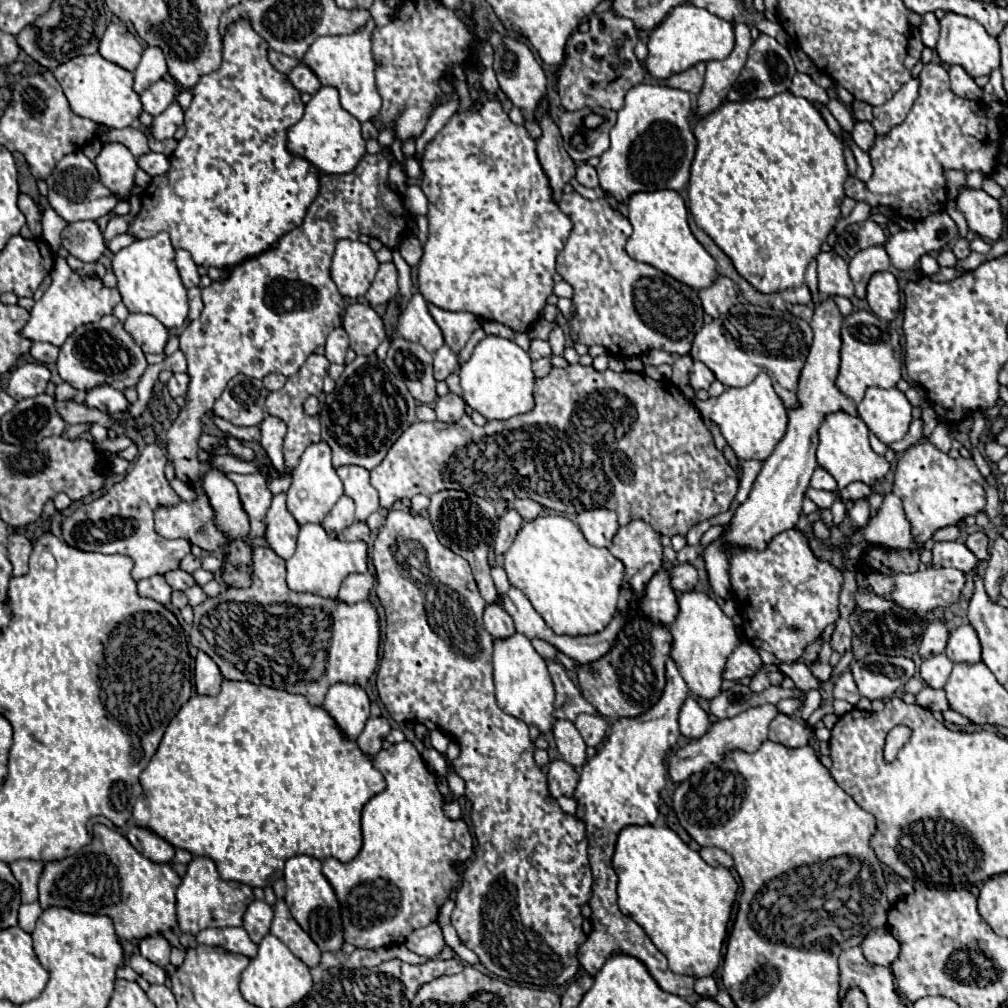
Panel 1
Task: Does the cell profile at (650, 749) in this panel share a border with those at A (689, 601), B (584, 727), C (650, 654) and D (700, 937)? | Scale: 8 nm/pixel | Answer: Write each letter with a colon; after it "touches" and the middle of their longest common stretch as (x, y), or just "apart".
A: touches (681, 675)
B: touches (607, 732)
C: touches (654, 703)
D: touches (629, 915)

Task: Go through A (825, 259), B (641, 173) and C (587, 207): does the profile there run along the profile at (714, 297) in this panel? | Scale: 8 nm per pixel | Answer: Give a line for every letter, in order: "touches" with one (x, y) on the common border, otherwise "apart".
A: apart
B: apart
C: touches (701, 301)

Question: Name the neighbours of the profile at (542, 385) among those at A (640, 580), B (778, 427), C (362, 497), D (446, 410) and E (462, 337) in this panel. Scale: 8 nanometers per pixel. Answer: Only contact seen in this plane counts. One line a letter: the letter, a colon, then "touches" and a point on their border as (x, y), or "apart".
A: touches (644, 522)
B: touches (697, 409)
C: touches (375, 489)
D: touches (450, 422)
E: apart

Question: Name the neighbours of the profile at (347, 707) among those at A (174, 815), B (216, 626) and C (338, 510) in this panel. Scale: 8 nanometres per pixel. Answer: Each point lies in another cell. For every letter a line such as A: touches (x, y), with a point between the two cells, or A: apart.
A: touches (337, 723)
B: touches (336, 683)
C: apart

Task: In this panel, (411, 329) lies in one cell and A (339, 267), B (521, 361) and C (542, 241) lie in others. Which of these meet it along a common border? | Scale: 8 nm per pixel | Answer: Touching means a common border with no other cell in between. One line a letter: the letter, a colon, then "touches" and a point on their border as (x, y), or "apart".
A: apart
B: apart
C: touches (422, 296)

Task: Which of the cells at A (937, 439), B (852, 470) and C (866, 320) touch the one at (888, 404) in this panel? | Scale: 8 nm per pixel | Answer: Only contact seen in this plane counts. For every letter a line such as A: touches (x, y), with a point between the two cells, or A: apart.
A: apart
B: touches (865, 423)
C: touches (876, 386)

